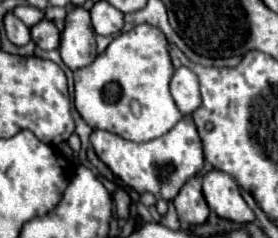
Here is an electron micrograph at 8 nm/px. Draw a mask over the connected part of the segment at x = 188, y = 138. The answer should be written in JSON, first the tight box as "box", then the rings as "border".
{"box":[90,116,204,200],"border":[[[184,116],[170,132],[166,132],[160,138],[148,140],[148,142],[132,142],[126,140],[114,132],[106,130],[94,130],[90,134],[90,142],[98,154],[98,158],[132,190],[138,194],[150,192],[156,198],[174,200],[174,196],[180,192],[180,188],[194,178],[204,168],[204,150],[202,140],[198,136],[196,124],[192,116]]]}

